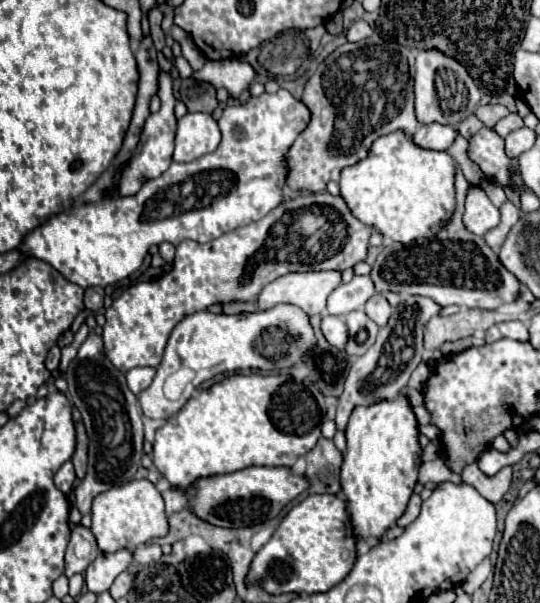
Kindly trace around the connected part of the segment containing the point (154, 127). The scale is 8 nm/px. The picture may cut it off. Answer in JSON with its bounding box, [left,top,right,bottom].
[117,70,177,196]

